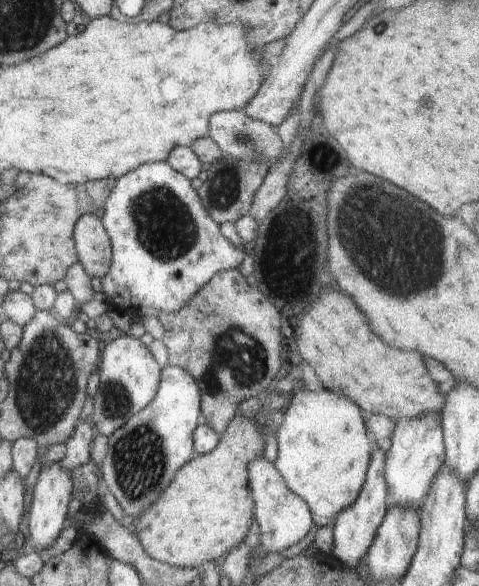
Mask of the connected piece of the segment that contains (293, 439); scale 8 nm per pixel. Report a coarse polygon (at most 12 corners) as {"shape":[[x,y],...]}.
{"shape":[[299,390],[272,424],[274,468],[334,525],[372,460],[349,398]]}

